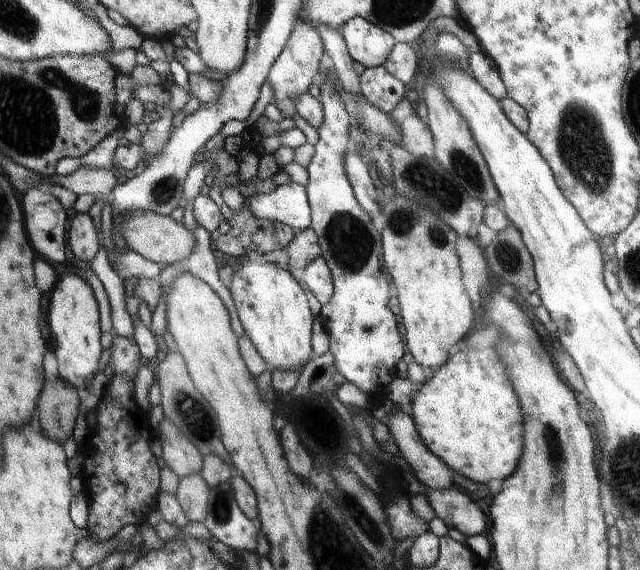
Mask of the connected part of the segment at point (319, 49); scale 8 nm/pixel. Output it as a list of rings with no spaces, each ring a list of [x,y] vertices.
[[[299,18],[293,27],[293,31],[287,40],[285,49],[281,51],[279,57],[273,63],[268,79],[273,87],[273,100],[277,103],[279,111],[283,117],[291,117],[297,109],[293,105],[293,99],[297,95],[303,95],[309,91],[309,86],[315,81],[321,67],[321,62],[325,61],[325,53],[321,38],[315,27],[307,19]]]

